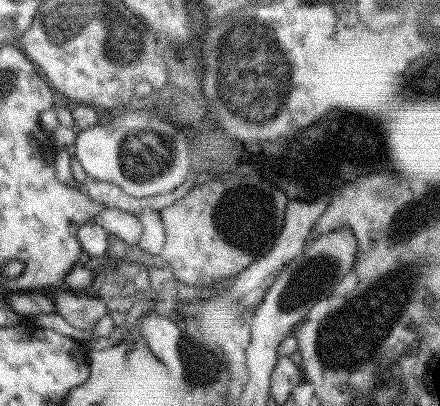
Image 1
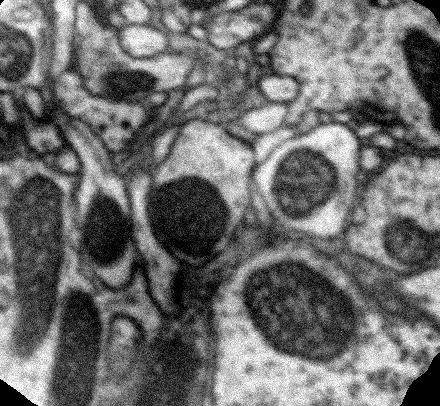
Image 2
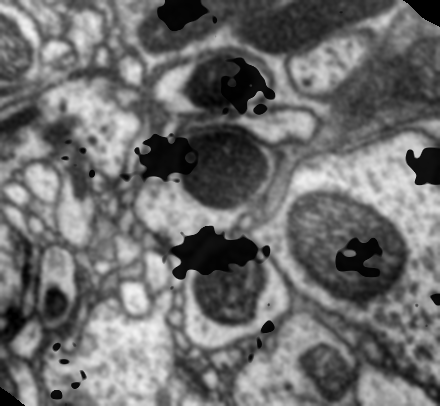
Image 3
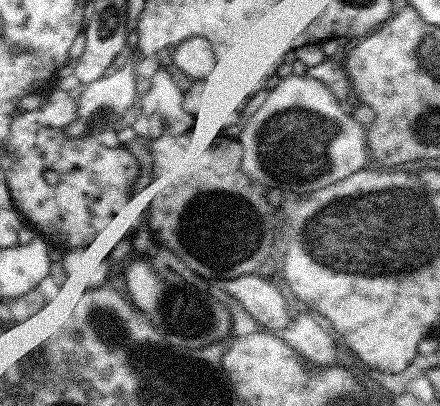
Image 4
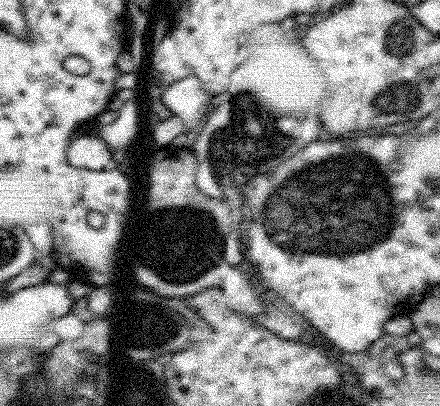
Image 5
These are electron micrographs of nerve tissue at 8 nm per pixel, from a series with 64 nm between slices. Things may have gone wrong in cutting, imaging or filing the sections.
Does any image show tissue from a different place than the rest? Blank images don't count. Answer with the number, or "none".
none

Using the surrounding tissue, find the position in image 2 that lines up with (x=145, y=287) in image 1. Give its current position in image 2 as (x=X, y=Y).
(x=205, y=92)

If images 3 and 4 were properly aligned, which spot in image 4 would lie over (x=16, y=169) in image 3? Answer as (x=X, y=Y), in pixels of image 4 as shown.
(x=1, y=121)

